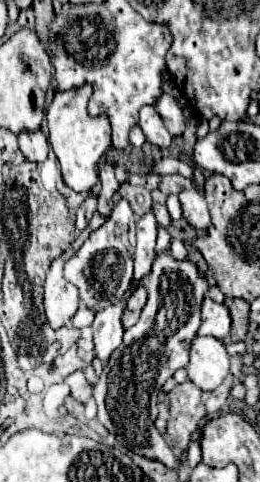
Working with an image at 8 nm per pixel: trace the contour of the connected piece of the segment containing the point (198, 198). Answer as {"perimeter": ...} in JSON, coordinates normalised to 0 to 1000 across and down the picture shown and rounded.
{"perimeter":[[[708,392],[692,405],[708,454],[754,475],[754,479],[792,479],[808,467],[808,442],[785,405],[762,392]]]}

